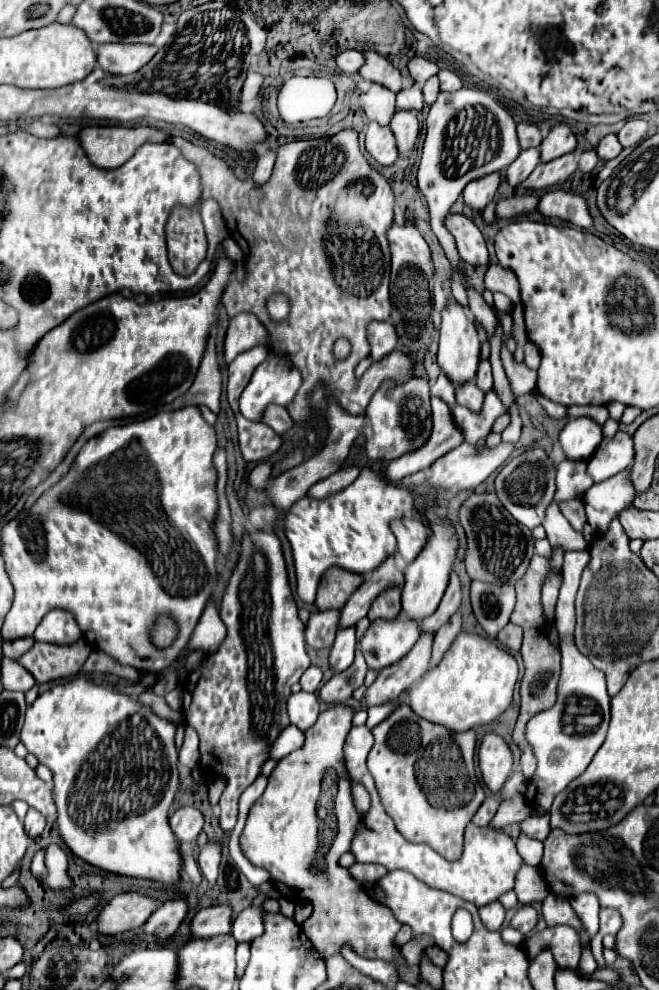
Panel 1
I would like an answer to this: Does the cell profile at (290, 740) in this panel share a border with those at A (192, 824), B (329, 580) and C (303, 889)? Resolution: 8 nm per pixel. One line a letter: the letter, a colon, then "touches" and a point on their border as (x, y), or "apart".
A: apart
B: apart
C: touches (297, 749)

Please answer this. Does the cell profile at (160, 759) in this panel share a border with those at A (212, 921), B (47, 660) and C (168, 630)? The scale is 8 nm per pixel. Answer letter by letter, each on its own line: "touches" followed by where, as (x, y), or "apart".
A: apart
B: touches (71, 677)
C: apart

